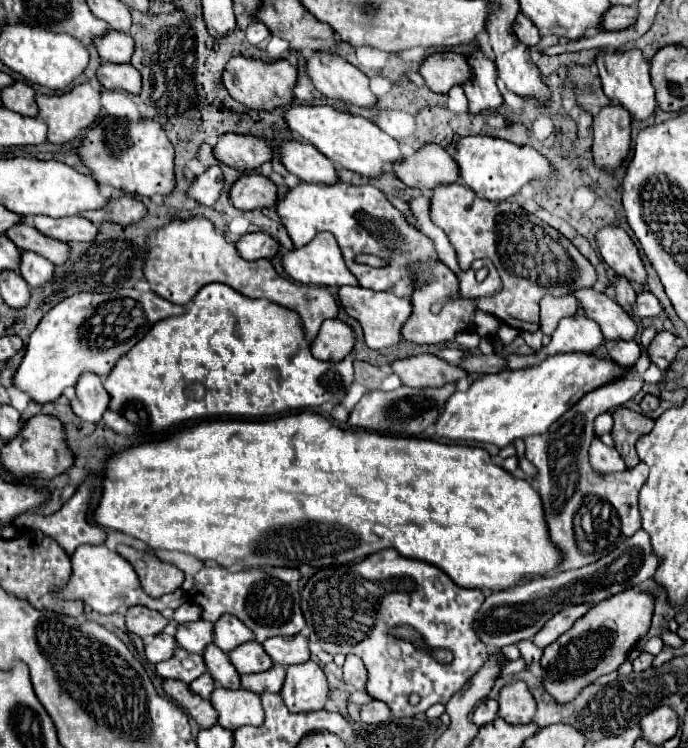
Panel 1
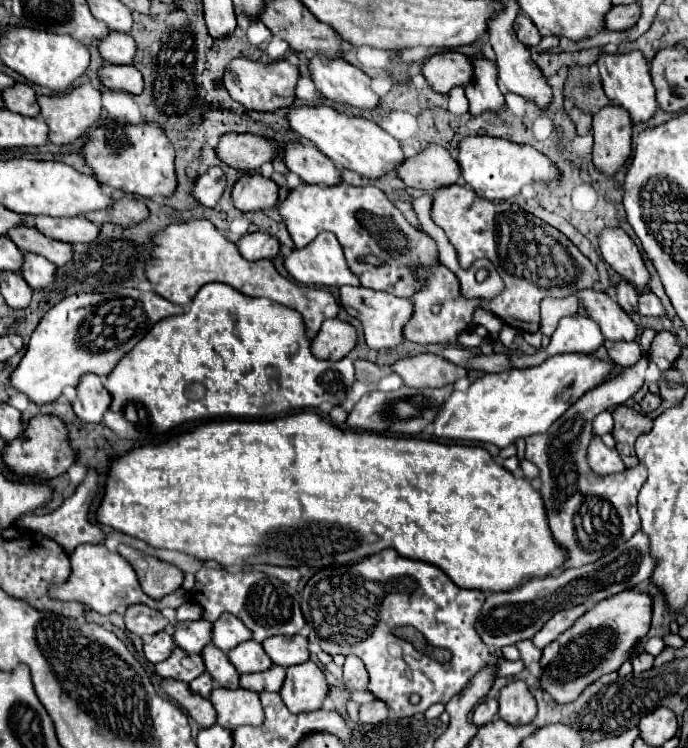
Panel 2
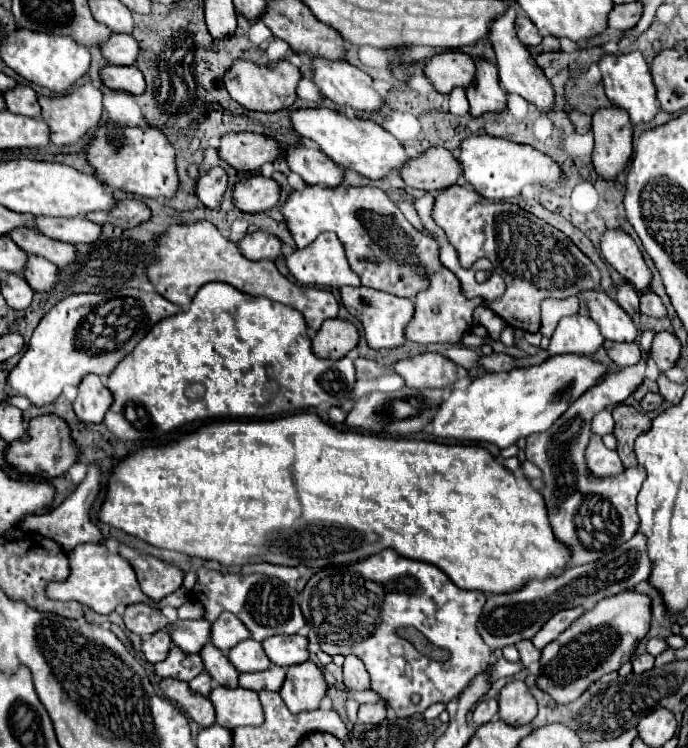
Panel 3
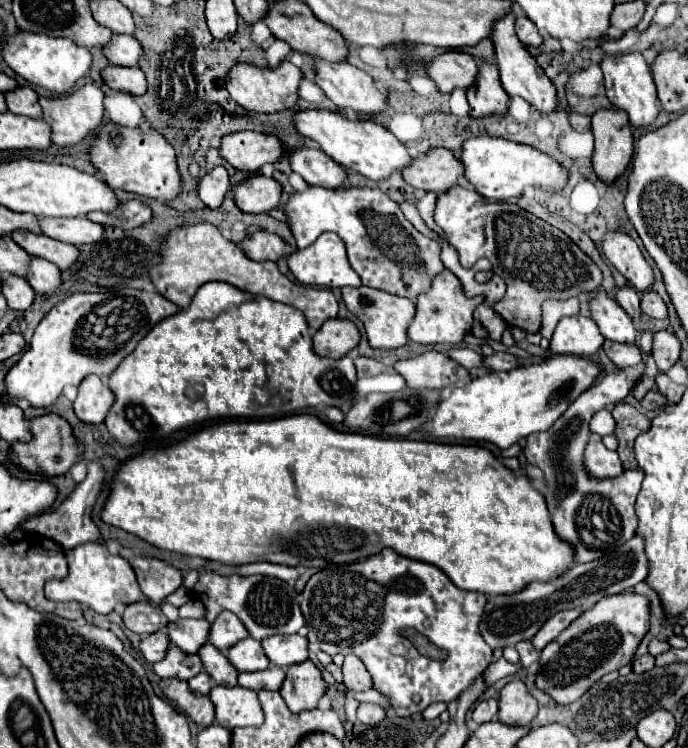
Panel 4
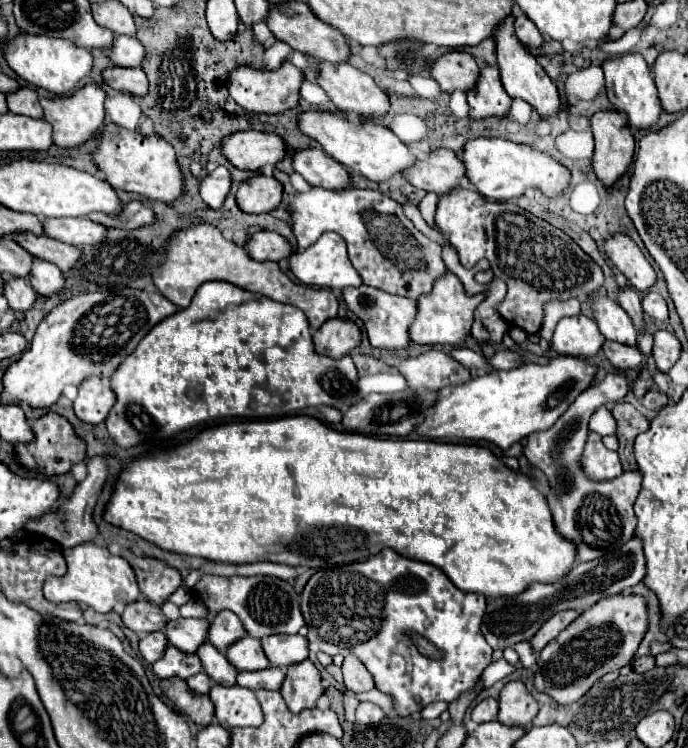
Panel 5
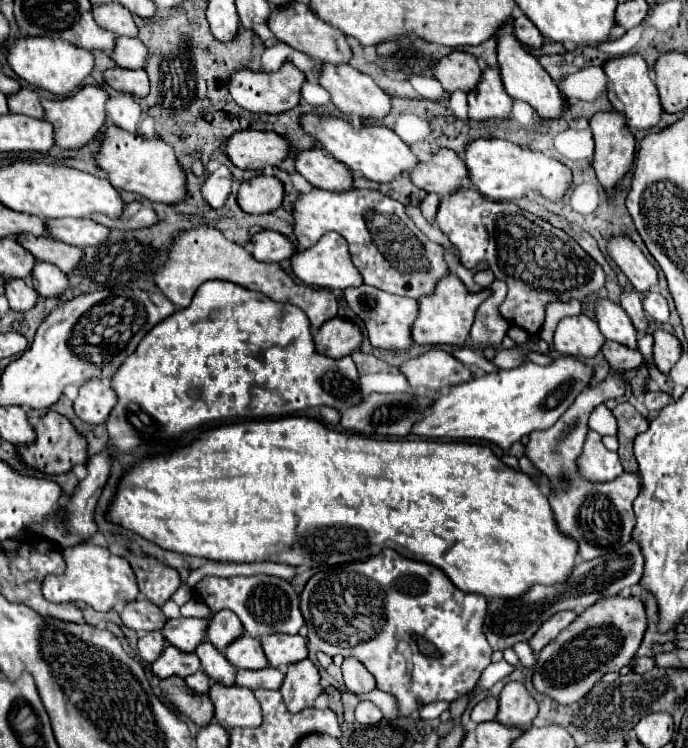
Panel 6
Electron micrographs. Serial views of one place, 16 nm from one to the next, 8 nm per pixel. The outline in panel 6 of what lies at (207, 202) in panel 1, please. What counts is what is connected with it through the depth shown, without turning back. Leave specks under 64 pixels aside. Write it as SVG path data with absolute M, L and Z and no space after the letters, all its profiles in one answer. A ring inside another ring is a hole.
M220 166L218 170L214 170L212 174L206 176L204 184L202 184L202 198L216 210L222 208L230 190L232 190L232 174L226 166Z

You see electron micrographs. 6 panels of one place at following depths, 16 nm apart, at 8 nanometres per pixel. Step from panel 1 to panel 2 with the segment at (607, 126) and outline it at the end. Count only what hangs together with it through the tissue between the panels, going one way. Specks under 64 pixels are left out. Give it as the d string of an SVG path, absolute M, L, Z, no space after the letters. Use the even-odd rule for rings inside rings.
M604 106L594 114L592 158L598 170L614 176L632 150L632 120L620 106Z

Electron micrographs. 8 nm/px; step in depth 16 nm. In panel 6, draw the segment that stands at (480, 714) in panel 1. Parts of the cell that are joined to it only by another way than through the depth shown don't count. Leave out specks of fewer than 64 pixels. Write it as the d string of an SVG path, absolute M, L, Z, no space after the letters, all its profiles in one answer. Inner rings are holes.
M488 696L488 698L480 700L480 702L472 708L472 720L474 720L476 724L488 722L488 720L494 720L494 718L496 718L496 712L498 712L498 700Z

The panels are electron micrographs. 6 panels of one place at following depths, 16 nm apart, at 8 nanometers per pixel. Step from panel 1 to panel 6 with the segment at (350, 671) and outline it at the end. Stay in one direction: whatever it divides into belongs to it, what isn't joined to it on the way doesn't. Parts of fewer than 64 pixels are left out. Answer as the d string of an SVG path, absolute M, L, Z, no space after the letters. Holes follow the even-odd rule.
M354 656L344 658L342 664L342 674L344 674L344 684L350 692L354 694L362 694L362 692L370 692L376 688L374 676L364 668L364 664L360 664L360 660L356 660Z

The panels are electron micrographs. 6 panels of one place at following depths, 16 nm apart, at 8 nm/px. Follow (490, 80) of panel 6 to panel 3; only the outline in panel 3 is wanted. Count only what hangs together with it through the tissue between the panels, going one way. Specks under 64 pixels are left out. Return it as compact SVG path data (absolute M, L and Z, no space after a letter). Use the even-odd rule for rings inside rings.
M476 62L476 76L474 82L466 86L466 96L472 116L482 116L490 110L500 112L506 108L506 94L498 86L498 68L492 62Z

